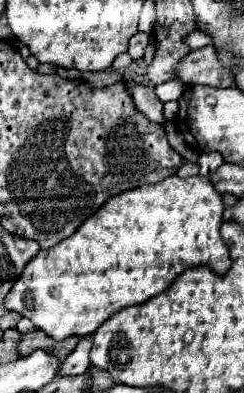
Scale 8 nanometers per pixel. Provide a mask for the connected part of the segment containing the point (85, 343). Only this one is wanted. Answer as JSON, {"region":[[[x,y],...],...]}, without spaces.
{"region":[[[84,336],[78,340],[78,346],[70,356],[62,360],[62,366],[58,368],[58,376],[78,376],[84,374],[90,368],[90,348],[92,348],[92,336]]]}

